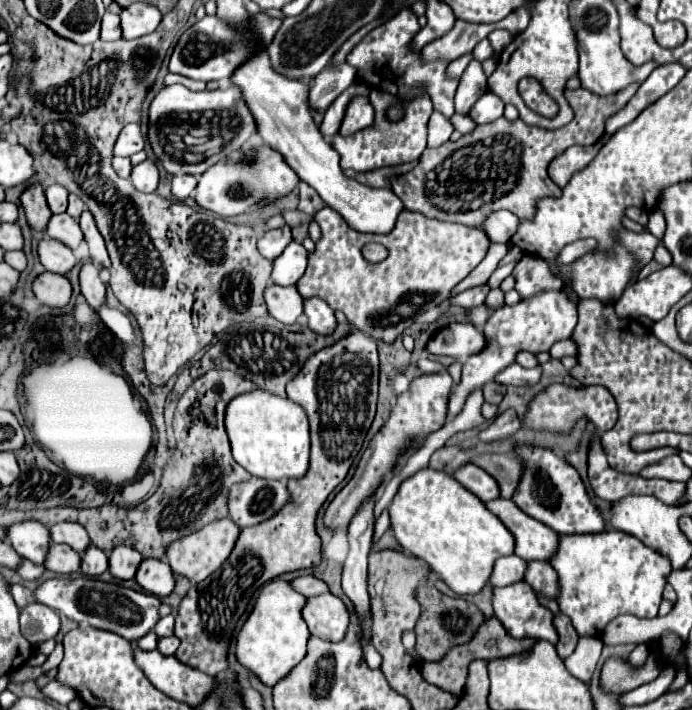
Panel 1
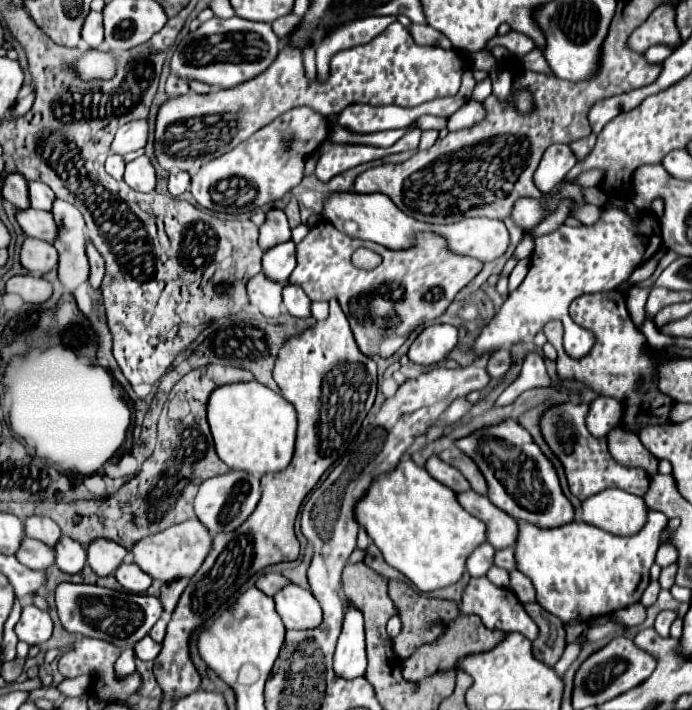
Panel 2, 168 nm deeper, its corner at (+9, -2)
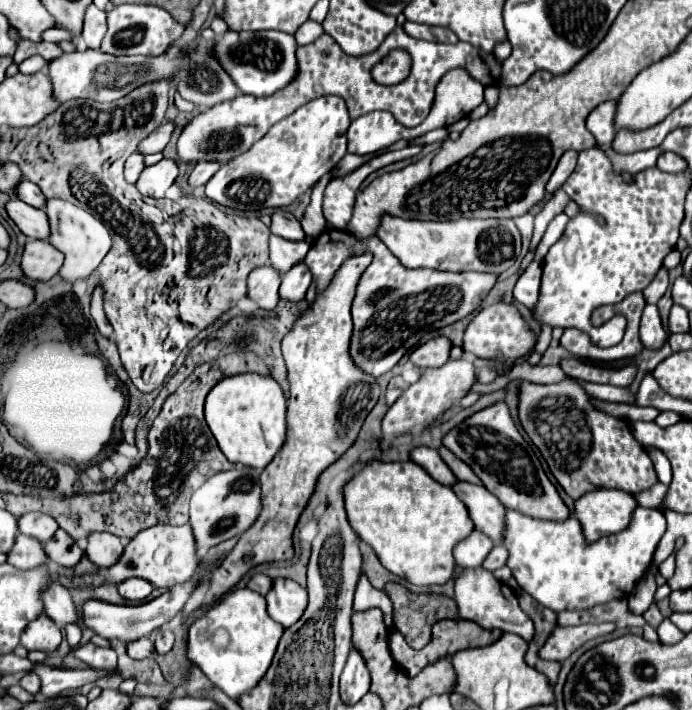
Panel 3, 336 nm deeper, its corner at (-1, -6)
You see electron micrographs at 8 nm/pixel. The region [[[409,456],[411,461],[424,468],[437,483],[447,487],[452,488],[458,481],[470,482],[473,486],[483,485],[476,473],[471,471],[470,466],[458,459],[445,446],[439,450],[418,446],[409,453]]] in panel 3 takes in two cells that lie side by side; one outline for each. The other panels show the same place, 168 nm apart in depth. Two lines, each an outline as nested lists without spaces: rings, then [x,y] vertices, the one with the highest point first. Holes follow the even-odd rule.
[[[418,446],[409,453],[409,456],[411,461],[418,464],[420,468],[424,468],[437,483],[452,488],[459,481],[457,475],[454,475],[450,467],[442,460],[439,450]]]
[[[440,447],[439,452],[444,463],[450,467],[450,470],[452,470],[454,475],[457,475],[459,481],[473,483],[473,486],[483,485],[476,473],[471,471],[470,466],[458,459],[458,457],[456,457],[452,451],[449,451],[447,447]]]

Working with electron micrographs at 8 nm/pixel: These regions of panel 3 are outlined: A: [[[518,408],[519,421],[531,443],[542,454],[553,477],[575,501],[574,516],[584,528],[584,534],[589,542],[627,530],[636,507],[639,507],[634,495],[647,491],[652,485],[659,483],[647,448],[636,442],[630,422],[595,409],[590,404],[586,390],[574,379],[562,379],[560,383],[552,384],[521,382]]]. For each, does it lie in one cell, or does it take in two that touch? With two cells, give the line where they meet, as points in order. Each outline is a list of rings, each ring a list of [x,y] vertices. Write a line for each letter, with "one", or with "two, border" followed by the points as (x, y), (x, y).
A: two, border (633, 496), (625, 490), (600, 488), (590, 490), (575, 501)

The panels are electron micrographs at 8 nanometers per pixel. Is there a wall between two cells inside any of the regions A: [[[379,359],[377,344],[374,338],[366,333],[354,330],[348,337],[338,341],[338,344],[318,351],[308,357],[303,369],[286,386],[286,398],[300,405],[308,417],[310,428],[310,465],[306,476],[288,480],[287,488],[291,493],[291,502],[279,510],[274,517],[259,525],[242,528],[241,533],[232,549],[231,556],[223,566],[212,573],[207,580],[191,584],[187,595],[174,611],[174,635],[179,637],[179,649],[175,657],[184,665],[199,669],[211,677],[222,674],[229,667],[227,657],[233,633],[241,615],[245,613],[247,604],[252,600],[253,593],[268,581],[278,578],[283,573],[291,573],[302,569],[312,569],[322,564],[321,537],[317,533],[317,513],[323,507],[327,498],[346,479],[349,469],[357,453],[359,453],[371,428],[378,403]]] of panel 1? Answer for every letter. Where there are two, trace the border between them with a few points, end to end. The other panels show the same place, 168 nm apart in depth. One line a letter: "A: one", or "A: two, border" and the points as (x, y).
A: one

